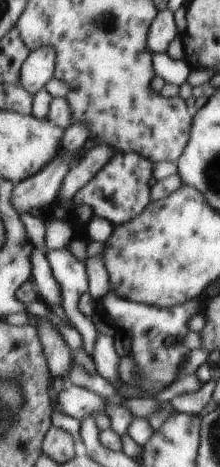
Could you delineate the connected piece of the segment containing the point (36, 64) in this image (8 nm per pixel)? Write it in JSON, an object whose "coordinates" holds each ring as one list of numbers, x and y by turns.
{"coordinates":[[49,45,32,51,21,71,22,87,31,95,41,91,41,89,46,89,47,85,54,79,56,60,57,53]]}

